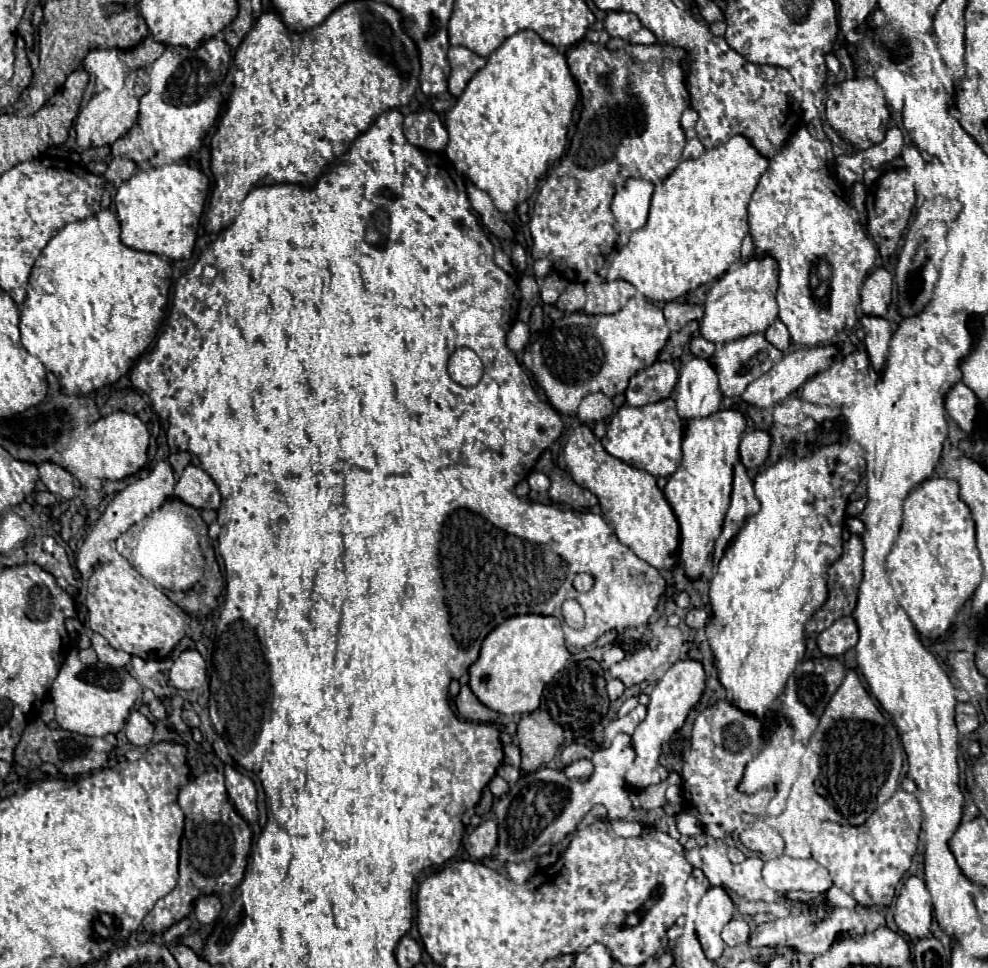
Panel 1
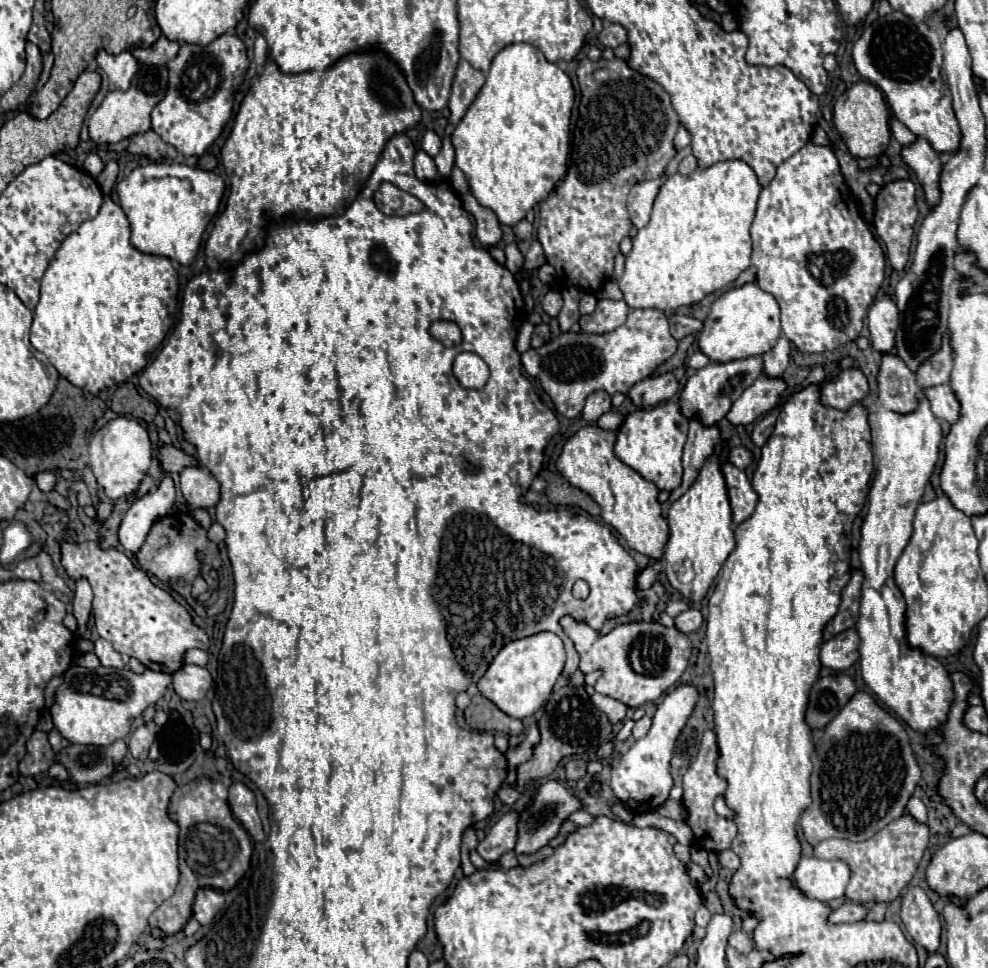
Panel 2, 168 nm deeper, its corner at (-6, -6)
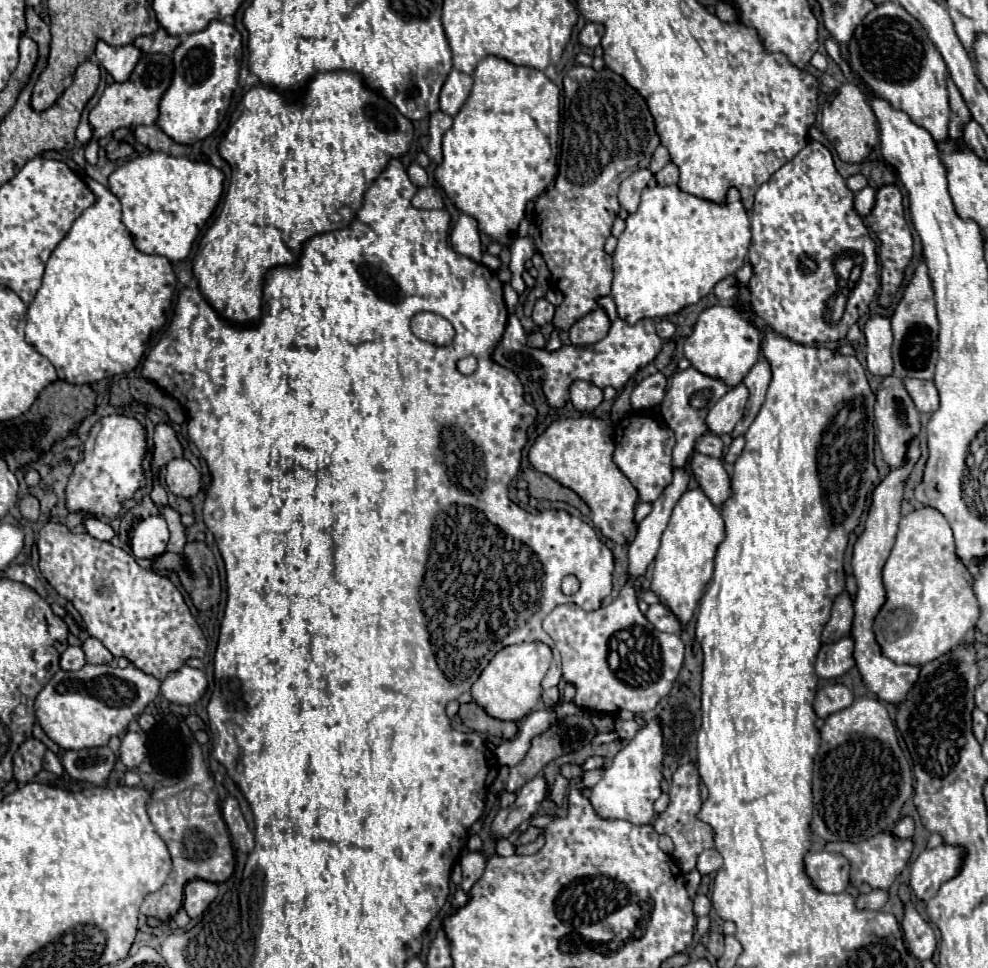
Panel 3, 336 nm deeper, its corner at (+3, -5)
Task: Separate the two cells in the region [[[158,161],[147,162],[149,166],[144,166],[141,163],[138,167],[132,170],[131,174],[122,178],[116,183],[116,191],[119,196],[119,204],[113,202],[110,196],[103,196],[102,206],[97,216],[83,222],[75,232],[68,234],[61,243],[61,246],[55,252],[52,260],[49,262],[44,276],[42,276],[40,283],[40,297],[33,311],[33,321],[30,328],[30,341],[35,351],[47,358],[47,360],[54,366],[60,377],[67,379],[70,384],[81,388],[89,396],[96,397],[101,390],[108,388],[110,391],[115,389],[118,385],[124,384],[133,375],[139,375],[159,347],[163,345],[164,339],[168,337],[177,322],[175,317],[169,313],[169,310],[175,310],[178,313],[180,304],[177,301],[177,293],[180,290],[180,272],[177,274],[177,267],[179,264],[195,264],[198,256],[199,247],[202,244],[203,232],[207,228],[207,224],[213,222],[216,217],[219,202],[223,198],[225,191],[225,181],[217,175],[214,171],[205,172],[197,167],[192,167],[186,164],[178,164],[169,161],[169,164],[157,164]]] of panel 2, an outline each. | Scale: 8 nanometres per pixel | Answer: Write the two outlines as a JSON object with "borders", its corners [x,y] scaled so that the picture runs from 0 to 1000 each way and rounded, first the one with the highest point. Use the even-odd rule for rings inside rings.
{"borders":[[[[160,166],[149,167],[151,171],[143,168],[134,176],[133,180],[117,189],[117,197],[120,202],[120,212],[127,219],[132,230],[132,250],[147,262],[167,264],[174,269],[177,275],[181,273],[197,273],[201,255],[204,252],[205,240],[210,231],[216,229],[219,224],[222,209],[228,197],[228,187],[217,177],[207,178],[199,173],[188,169],[180,169],[171,166],[171,169],[159,169]]],[[[104,202],[103,213],[98,223],[84,229],[76,240],[69,242],[62,251],[62,254],[56,260],[53,269],[50,271],[48,279],[46,279],[45,285],[43,285],[40,292],[40,307],[33,321],[33,332],[30,339],[30,352],[35,363],[48,370],[48,372],[55,378],[61,389],[68,392],[71,397],[82,401],[84,405],[87,405],[90,409],[97,410],[102,403],[109,401],[111,404],[116,402],[119,398],[126,397],[135,387],[141,387],[157,365],[161,362],[161,358],[165,356],[166,350],[170,348],[174,340],[179,333],[179,326],[177,327],[171,323],[171,320],[177,320],[180,323],[182,314],[179,311],[179,303],[182,300],[182,281],[174,269],[167,267],[167,264],[158,264],[154,262],[147,262],[142,258],[139,258],[132,250],[132,230],[127,222],[127,219],[122,216],[122,212],[114,209],[111,202]]]]}

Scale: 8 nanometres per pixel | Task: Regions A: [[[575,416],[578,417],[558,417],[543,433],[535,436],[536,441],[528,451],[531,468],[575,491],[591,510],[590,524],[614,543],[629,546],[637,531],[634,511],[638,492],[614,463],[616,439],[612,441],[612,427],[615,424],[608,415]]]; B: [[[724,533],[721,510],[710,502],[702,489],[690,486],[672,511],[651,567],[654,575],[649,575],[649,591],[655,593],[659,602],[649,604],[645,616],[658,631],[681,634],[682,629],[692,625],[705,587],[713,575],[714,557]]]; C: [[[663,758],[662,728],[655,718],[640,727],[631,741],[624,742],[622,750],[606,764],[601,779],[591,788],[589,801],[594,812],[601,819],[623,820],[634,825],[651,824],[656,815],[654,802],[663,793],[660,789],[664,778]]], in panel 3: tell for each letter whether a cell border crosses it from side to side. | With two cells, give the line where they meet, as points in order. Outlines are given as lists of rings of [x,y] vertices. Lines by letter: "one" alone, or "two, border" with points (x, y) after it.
A: one
B: two, border (658, 602), (661, 602), (673, 614), (682, 628)
C: one

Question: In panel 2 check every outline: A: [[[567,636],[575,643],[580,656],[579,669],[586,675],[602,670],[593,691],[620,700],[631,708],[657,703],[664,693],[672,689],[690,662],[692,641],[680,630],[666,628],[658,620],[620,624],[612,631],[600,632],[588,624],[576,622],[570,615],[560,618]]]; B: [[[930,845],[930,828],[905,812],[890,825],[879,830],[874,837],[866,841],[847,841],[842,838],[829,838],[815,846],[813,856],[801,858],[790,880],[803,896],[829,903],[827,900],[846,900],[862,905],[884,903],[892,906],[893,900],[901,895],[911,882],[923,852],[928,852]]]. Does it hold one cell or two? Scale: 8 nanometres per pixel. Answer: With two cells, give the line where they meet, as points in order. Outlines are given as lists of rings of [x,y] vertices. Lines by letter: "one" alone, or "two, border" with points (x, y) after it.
A: one
B: two, border (815, 858), (839, 859), (846, 864), (849, 870), (849, 878), (843, 892), (843, 899)

